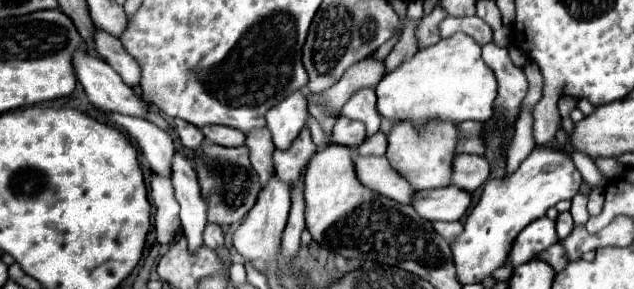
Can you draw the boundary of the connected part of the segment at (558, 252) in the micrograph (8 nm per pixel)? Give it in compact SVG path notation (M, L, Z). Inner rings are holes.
M557 242L555 246L549 246L547 250L543 250L543 252L539 252L535 258L539 258L539 260L543 260L543 262L547 262L555 272L559 272L559 270L563 270L563 266L567 266L567 252L563 250L563 246Z

